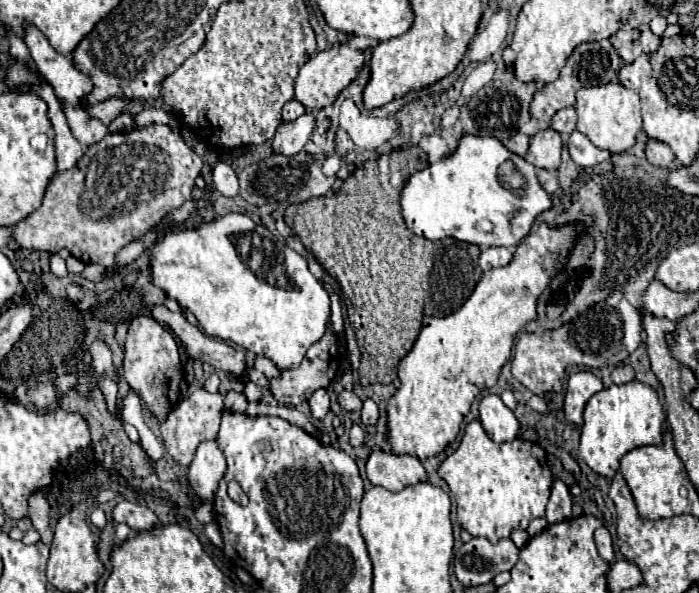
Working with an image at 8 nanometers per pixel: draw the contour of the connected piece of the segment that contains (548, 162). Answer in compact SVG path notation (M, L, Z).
M548 127L544 131L538 131L530 139L530 149L524 155L524 159L534 167L556 171L560 165L560 151L562 151L562 137L558 131Z

